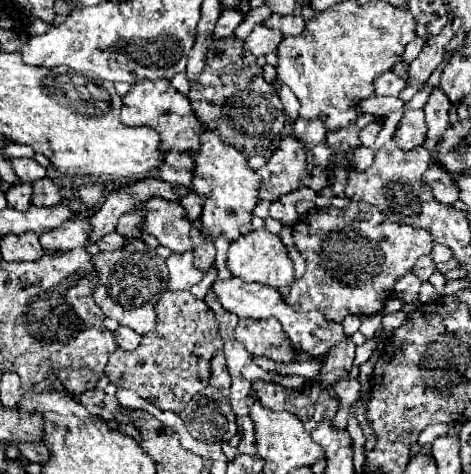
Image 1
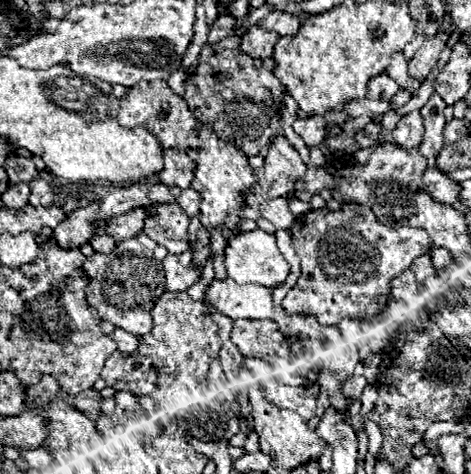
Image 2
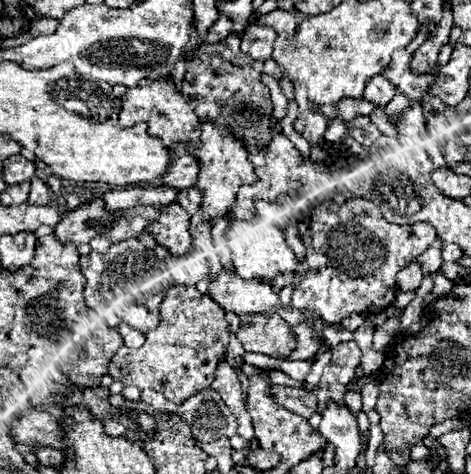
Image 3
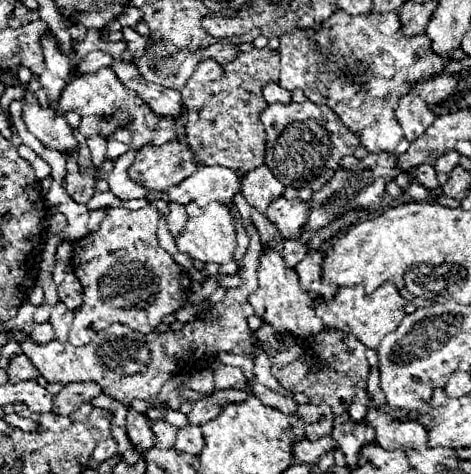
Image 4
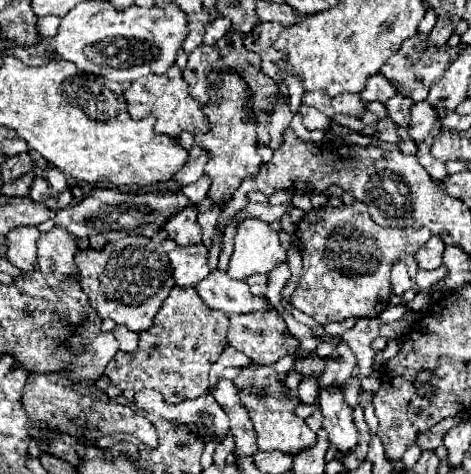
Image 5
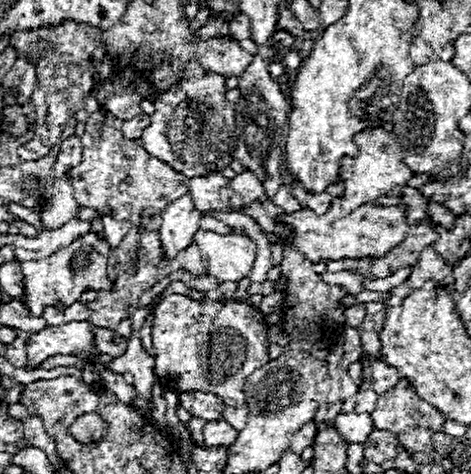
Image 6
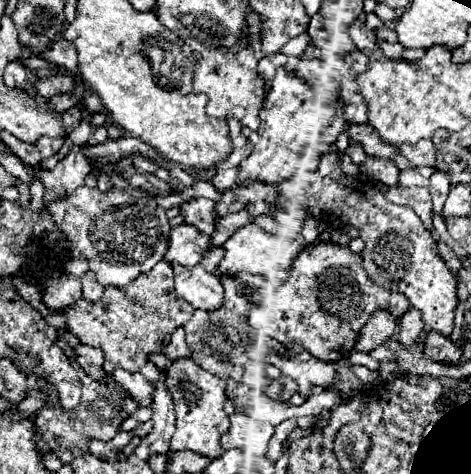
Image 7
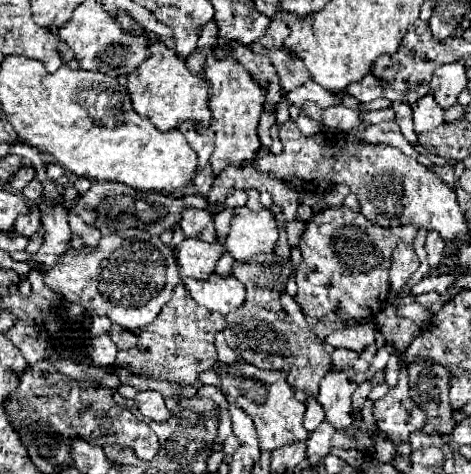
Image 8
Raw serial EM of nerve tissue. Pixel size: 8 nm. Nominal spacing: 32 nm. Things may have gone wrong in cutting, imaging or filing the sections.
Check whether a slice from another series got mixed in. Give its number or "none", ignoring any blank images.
none

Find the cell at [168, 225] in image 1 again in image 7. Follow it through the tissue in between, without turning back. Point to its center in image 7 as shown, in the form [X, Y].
[198, 213]

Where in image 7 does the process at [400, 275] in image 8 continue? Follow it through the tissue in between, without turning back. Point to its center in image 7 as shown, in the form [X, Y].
[381, 326]

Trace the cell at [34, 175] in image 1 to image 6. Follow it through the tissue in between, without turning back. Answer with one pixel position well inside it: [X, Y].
[308, 21]

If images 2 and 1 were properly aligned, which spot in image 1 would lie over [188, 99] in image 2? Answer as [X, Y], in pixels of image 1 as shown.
[192, 97]

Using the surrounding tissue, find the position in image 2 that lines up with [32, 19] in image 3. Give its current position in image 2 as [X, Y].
[32, 18]

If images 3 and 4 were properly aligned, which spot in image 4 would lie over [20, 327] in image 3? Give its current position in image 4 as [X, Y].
[371, 52]

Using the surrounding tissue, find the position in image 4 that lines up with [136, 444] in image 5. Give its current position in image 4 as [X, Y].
[212, 8]

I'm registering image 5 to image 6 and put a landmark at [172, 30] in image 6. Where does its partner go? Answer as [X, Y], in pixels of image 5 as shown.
[28, 300]

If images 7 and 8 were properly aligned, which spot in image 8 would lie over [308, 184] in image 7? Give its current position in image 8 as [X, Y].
[283, 163]

